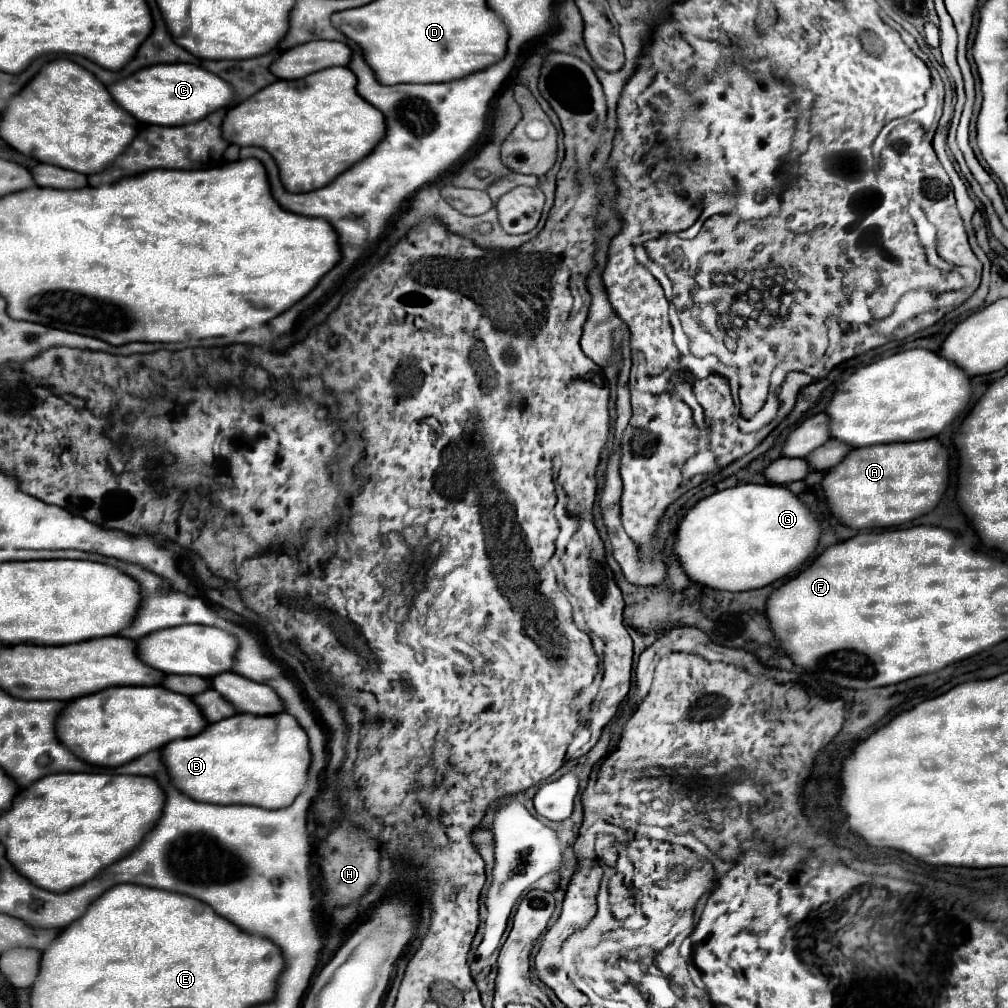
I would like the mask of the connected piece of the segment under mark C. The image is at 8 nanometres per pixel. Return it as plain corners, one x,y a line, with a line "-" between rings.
154,64
146,66
114,84
106,86
114,102
130,112
138,122
158,124
158,126
182,126
198,122
208,114
230,106
232,88
228,82
216,74
196,66
196,64

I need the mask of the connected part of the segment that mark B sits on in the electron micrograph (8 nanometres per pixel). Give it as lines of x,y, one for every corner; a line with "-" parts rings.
286,712
270,716
234,714
212,722
190,740
174,740
160,750
172,784
198,802
286,808
302,792
310,766
306,732

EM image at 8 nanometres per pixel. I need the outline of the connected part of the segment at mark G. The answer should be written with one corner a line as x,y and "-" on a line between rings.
744,484
696,502
680,520
674,554
686,576
714,590
742,592
764,588
808,562
820,528
808,508
776,484

